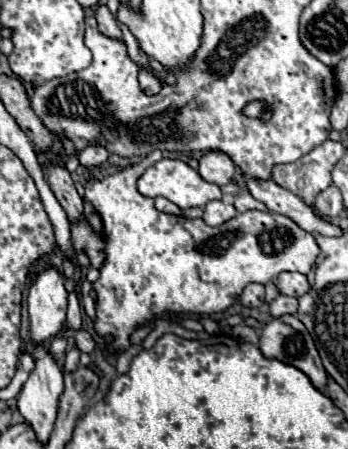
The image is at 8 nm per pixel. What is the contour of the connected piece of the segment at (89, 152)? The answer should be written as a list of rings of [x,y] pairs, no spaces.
[[[87,147],[79,153],[79,163],[85,167],[85,169],[95,169],[99,165],[105,165],[107,163],[107,157],[109,153],[103,149],[103,147]]]

